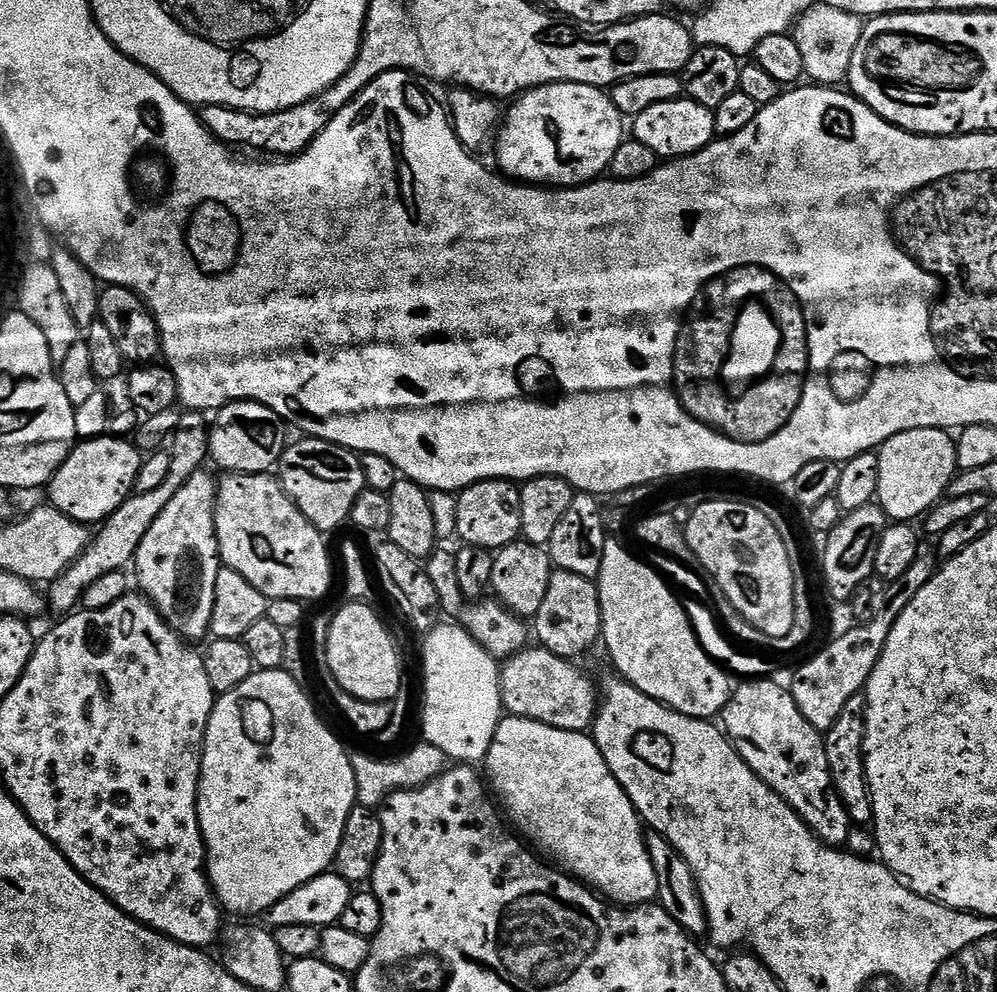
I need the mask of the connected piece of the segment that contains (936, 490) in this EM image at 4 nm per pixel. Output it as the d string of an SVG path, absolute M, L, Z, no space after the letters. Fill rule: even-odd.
M919 428L894 434L878 449L878 507L889 521L915 521L915 516L923 517L941 502L957 472L956 442L945 429Z

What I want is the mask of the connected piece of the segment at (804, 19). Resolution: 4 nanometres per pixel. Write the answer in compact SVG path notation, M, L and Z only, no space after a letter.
M817 2L806 10L794 25L798 51L802 54L804 76L820 86L840 86L847 81L850 58L858 50L858 42L864 33L865 21L846 10L838 10L827 2Z

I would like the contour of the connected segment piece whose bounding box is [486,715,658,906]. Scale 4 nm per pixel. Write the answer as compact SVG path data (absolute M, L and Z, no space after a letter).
M505 715L503 719L501 719L498 730L492 739L492 745L488 751L486 767L488 767L488 776L486 772L486 780L490 785L491 791L494 793L495 799L498 801L499 807L503 809L506 816L506 811L508 811L509 817L507 816L507 819L509 821L512 819L513 822L520 827L521 833L519 832L519 835L523 837L537 853L543 854L553 865L559 866L567 875L595 890L603 899L611 902L613 905L639 906L641 904L651 904L657 899L658 874L654 874L654 862L650 862L650 854L646 850L646 842L644 841L646 835L645 825L642 823L639 814L636 813L636 807L630 802L626 790L614 778L614 774L610 770L606 758L602 758L600 748L596 745L595 739L593 739L588 732L558 730L554 726L546 726L542 722L534 722L533 720L522 718L521 716Z

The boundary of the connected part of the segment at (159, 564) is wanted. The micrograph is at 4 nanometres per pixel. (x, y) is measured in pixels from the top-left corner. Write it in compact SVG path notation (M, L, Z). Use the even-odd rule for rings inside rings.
M201 470L191 476L174 494L174 498L158 514L154 526L146 530L142 542L136 551L134 580L140 583L143 595L160 612L160 616L176 633L189 642L203 641L210 632L210 618L214 612L214 582L218 582L218 574L222 567L220 547L216 537L216 486L218 480L208 470Z

